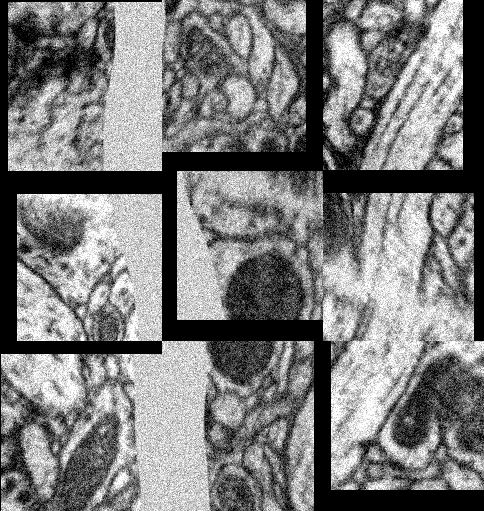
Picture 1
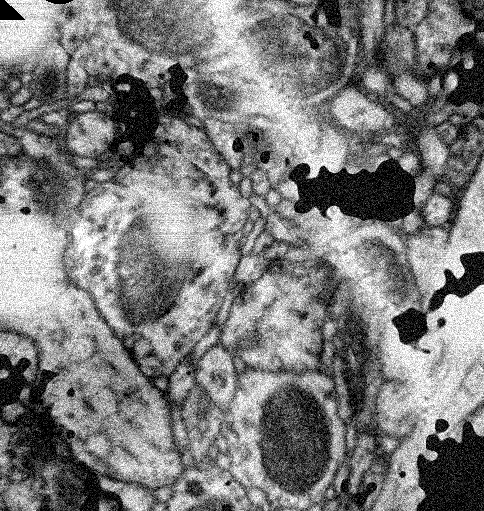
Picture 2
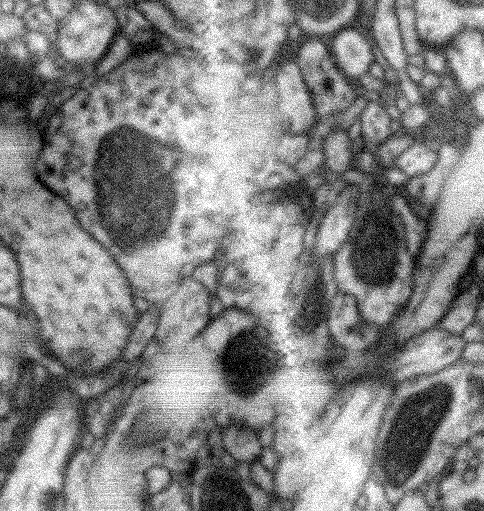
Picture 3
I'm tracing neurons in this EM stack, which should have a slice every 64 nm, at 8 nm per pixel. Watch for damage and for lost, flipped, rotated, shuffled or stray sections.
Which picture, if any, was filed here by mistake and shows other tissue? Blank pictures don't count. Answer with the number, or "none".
none

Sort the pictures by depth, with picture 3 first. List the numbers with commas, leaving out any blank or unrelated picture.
3, 2, 1

